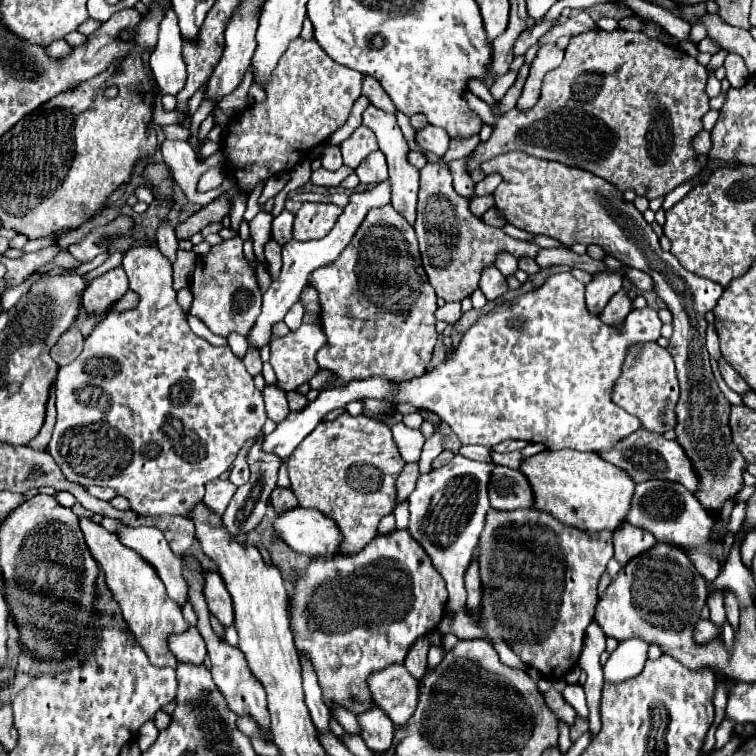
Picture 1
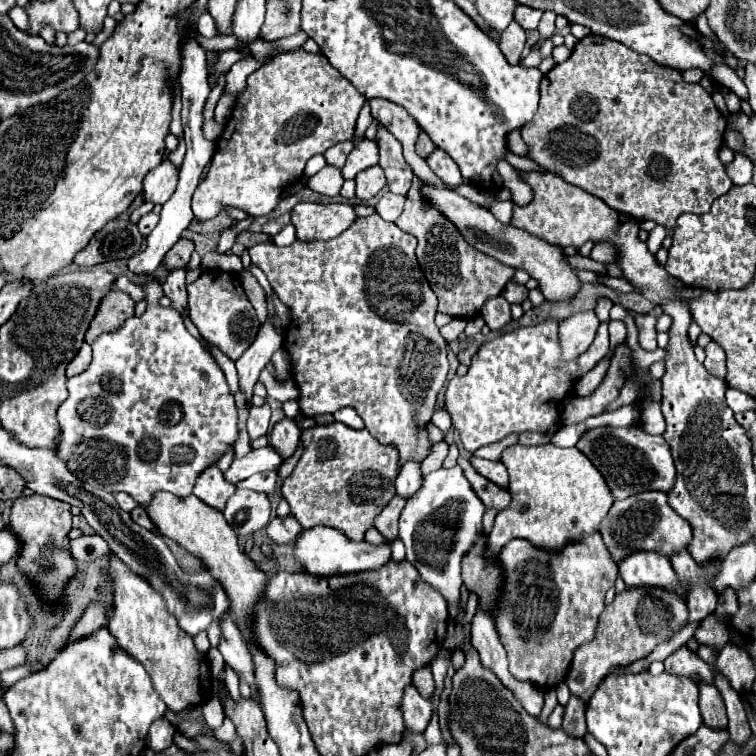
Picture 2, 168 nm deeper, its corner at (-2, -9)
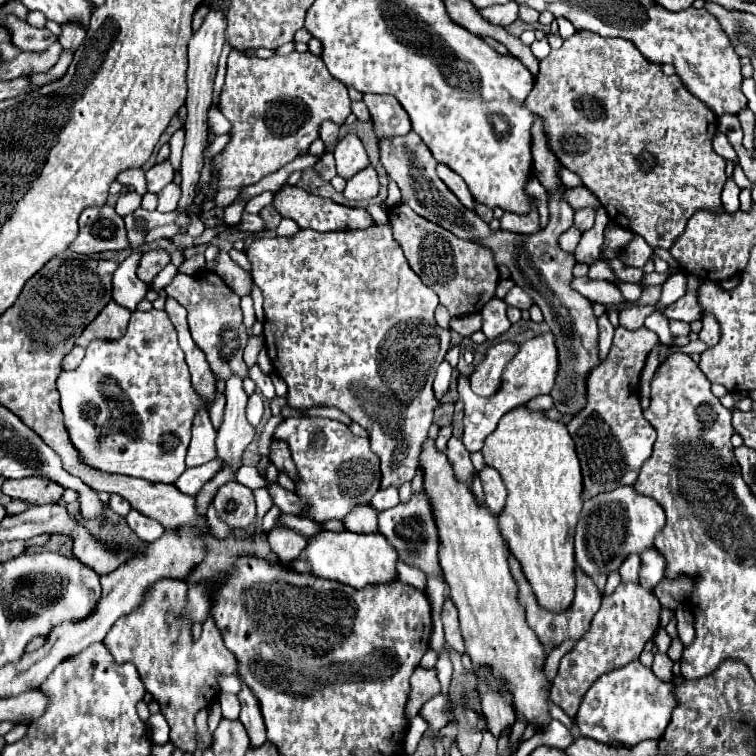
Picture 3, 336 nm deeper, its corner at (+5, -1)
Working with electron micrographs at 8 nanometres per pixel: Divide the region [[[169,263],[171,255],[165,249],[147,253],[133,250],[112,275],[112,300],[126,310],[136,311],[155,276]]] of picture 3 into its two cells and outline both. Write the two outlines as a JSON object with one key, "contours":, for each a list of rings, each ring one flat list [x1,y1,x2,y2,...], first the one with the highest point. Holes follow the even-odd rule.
{"contours":[[[155,249,142,253,138,262,137,275,141,281,151,286,153,279,166,265,171,263,171,255,165,249]],[[133,250,128,257,118,264,112,275,112,300,126,310,136,311,137,305,146,297,148,287,137,275,138,262,142,253]]]}

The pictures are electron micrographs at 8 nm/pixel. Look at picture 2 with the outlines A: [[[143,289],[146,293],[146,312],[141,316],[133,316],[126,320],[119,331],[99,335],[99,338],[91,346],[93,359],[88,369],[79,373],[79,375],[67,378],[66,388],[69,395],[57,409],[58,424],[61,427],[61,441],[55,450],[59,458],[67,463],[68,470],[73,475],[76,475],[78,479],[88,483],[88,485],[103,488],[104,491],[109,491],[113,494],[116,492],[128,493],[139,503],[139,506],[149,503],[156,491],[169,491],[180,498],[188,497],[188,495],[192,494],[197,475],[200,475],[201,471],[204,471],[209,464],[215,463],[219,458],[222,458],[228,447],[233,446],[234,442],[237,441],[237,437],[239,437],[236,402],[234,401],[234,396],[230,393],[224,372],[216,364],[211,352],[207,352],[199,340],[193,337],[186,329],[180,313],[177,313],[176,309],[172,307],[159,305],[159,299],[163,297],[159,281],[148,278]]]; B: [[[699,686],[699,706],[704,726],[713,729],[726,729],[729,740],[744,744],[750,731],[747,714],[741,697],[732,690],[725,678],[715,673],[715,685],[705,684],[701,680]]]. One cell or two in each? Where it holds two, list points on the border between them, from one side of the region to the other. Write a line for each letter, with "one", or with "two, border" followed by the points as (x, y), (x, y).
A: one
B: two, border (714, 685), (717, 687), (717, 691), (724, 703), (727, 718), (726, 729)

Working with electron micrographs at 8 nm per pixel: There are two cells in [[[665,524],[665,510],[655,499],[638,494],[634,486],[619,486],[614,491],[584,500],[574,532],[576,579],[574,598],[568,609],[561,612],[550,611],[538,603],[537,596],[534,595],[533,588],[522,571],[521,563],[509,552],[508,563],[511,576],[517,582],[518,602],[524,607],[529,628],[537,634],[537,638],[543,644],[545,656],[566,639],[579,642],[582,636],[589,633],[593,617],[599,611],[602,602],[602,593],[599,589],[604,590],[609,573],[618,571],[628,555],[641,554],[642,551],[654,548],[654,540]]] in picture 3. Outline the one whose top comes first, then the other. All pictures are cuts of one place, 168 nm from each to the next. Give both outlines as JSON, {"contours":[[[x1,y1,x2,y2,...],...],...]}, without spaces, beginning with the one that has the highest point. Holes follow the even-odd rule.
{"contours":[[[619,486,614,491,584,500,574,532,575,563,603,591,609,573,618,571,628,555,654,548,654,540,665,524,665,510,655,499,638,494,634,486]],[[513,553,508,554,508,563,511,571,511,576,517,582,518,587,518,602,524,607,525,616,529,628,537,634,537,638,543,644,545,656,548,656,557,645,561,645,566,639,573,639,579,642,582,636,589,633,591,623,595,613,599,611,599,606,602,602,602,593,599,592,596,583,585,574,585,571,580,569,580,566,575,563,574,574,576,579,574,598,568,609,564,611,550,611,546,607,542,607,537,601,537,596,534,595,533,588,525,578,525,572,522,571,521,563,514,557]]]}

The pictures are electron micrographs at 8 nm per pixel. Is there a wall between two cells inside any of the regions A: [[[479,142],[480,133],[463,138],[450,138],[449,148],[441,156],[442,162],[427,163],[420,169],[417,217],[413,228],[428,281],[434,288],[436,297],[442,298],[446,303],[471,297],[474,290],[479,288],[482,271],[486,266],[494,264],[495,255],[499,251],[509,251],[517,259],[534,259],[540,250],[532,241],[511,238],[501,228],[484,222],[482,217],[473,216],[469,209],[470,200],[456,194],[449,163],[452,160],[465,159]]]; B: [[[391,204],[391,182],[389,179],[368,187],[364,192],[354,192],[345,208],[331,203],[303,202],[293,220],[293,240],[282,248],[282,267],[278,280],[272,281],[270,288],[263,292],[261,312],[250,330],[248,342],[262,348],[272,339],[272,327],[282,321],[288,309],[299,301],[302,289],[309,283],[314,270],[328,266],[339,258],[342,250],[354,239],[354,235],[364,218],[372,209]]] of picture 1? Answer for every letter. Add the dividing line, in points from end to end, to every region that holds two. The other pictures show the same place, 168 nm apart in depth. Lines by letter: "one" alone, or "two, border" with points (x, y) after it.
A: one
B: two, border (343, 208), (329, 231), (322, 237), (306, 241), (293, 240)

